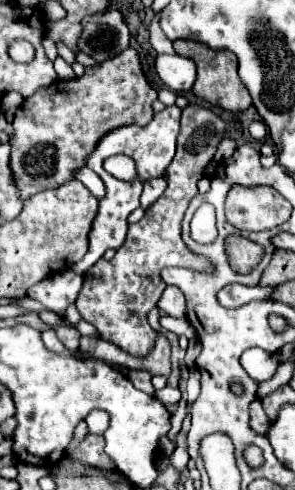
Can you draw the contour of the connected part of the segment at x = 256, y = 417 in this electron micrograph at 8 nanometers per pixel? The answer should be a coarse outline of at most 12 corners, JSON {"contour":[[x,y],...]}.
{"contour":[[262,402],[250,404],[250,428],[266,434],[270,420],[262,410]]}

